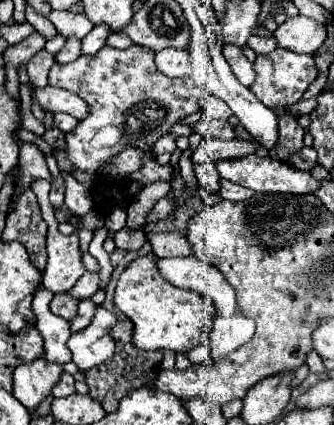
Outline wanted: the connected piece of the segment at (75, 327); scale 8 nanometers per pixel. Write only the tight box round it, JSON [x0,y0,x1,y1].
[69,298,97,334]

